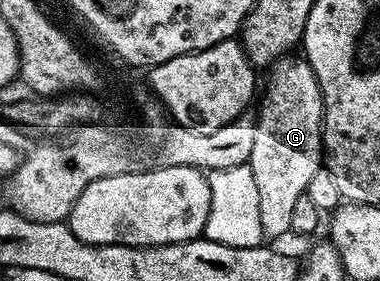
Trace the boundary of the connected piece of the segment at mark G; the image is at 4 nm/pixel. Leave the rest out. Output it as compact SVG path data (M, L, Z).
M287 56L269 67L266 95L256 113L252 156L248 165L256 176L260 199L260 228L267 239L282 238L296 222L296 200L306 192L308 180L324 166L322 148L322 93L305 57Z

